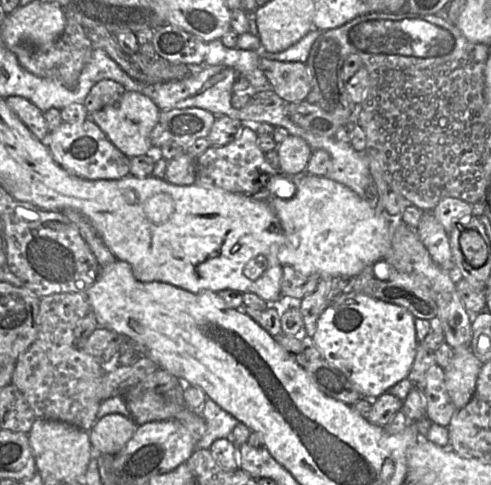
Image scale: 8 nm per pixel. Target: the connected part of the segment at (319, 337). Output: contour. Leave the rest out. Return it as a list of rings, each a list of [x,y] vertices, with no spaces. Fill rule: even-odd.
[[[341,293],[320,315],[312,339],[330,365],[340,370],[362,394],[374,400],[408,377],[418,341],[415,317],[404,307],[363,293]]]

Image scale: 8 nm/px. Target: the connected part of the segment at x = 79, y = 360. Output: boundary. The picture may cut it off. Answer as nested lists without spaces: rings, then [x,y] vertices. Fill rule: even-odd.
[[[54,293],[40,298],[37,338],[18,358],[11,380],[27,400],[36,419],[60,421],[85,431],[90,431],[96,422],[103,369],[91,355],[76,346],[74,341],[74,329],[89,311],[90,304],[84,293]]]

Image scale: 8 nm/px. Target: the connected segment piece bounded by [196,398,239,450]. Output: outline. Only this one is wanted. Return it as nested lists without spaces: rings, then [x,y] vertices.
[[[209,398],[205,401],[200,412],[206,422],[206,432],[196,443],[197,450],[210,449],[214,441],[231,438],[234,427],[239,423],[235,417]]]

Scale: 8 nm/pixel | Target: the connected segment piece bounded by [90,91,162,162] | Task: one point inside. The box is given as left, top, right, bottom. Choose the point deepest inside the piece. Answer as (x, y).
(128, 123)

